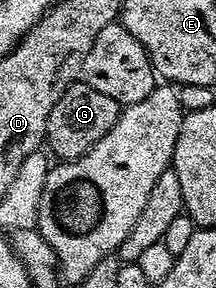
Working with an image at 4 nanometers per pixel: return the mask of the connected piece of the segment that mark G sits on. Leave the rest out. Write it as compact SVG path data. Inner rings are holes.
M84 80L73 82L65 89L63 96L55 100L51 116L47 116L45 142L50 146L48 149L52 157L57 160L68 160L86 154L95 143L103 140L103 136L107 136L107 132L111 132L115 120L119 120L122 109L120 102L111 100L111 96L91 88L91 84Z

